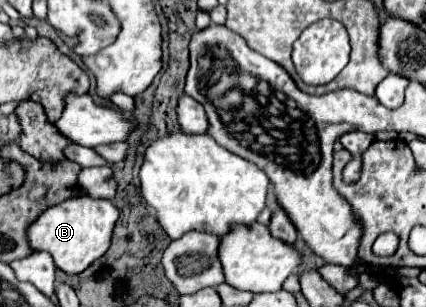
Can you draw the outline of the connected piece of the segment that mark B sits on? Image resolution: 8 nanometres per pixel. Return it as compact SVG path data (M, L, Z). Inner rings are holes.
M76 197L76 199L64 201L62 205L46 209L28 227L28 241L34 251L50 253L58 269L62 269L68 275L78 275L86 271L88 265L104 257L104 251L110 247L116 221L118 221L118 209L112 201Z

